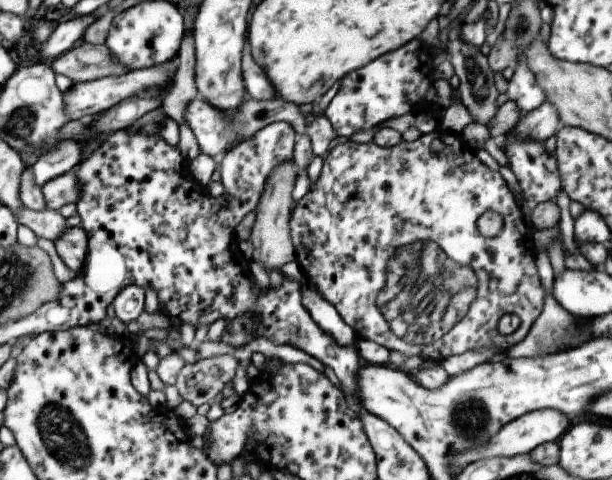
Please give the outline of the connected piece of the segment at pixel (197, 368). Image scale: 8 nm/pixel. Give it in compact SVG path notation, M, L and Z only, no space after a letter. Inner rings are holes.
M230 354L202 358L192 365L184 364L174 386L181 399L193 407L210 405L215 395L231 382L237 367L238 360Z

